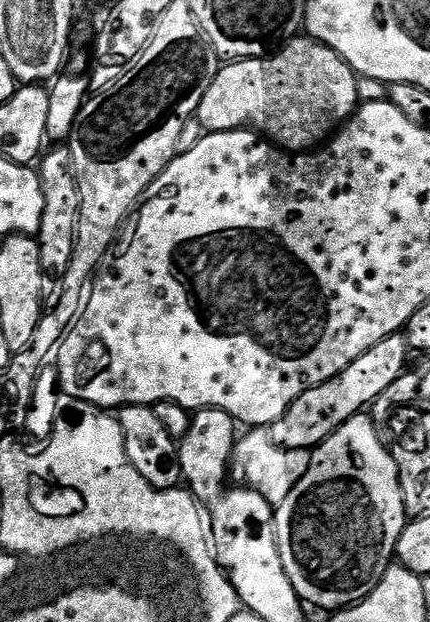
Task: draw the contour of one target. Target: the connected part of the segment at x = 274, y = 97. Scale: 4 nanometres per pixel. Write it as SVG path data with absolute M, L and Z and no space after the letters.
M295 36L265 58L227 61L204 92L196 117L206 132L249 128L284 150L306 152L325 143L358 109L358 79L354 69L332 48L309 36Z

